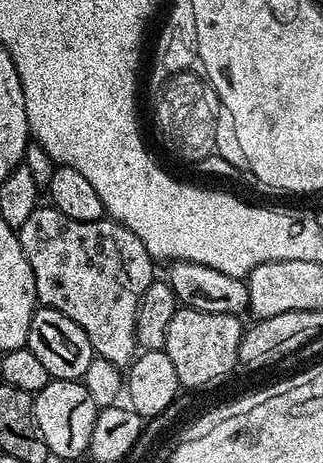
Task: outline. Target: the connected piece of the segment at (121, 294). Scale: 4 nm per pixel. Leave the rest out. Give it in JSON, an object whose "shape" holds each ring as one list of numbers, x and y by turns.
{"shape":[[48,203,30,211,30,219,18,232,30,271,34,271,37,302,74,319,86,331,95,356,127,370,138,352,136,316,140,299,154,280,154,259,142,247,142,239,117,221,70,219]]}

